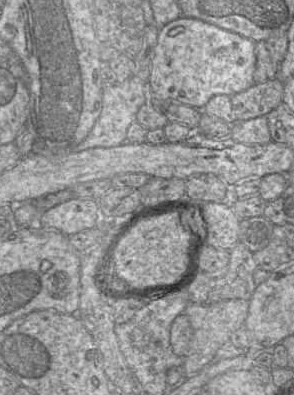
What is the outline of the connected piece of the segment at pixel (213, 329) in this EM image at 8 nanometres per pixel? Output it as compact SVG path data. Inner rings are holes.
M229 299L212 304L189 303L184 314L188 316L193 329L186 356L183 358L183 378L188 378L201 371L204 367L216 361L216 353L231 334L244 325L249 310L249 301L244 299Z

